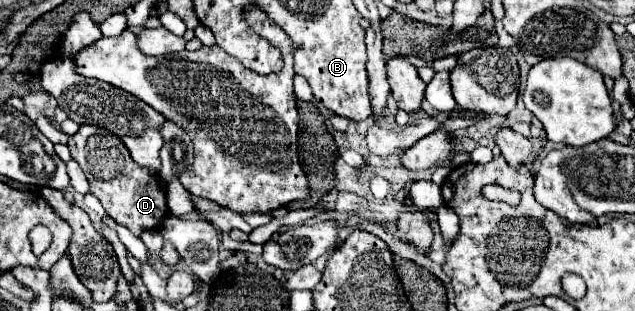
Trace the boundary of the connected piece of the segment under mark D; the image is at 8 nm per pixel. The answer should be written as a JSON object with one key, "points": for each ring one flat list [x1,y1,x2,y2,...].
{"points":[[80,125,80,129,70,135,68,147,90,183,90,193,100,199,102,207,114,221,128,227,136,237,160,225,168,213,166,191,154,171,134,163,128,147,116,135,102,127]]}

